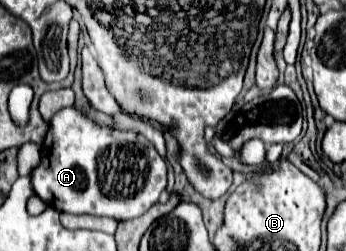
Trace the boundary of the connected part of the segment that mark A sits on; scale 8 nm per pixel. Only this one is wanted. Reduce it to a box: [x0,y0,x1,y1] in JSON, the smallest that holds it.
[30,107,166,221]

